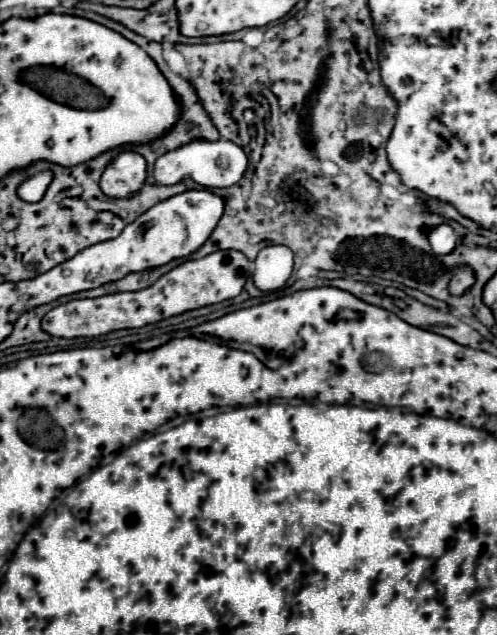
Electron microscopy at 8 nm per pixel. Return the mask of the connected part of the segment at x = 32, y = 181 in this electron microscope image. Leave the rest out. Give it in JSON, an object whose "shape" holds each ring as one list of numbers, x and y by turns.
{"shape":[[49,170,33,174,33,176,29,176,27,180,23,180,19,184,17,196,21,200,25,200,25,202,31,202,31,204,39,202,45,196,45,192,47,192,47,188,49,188,51,182,53,182,53,172,49,172]]}

